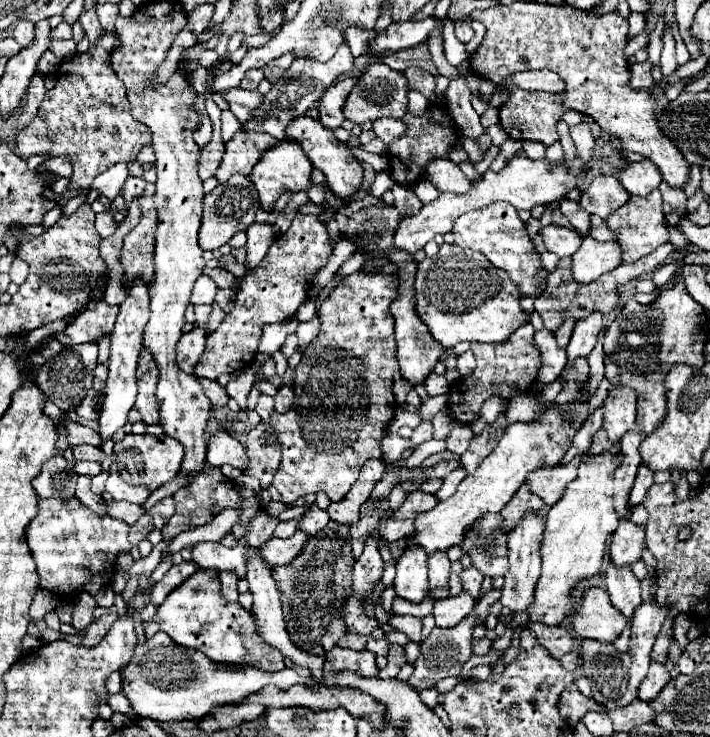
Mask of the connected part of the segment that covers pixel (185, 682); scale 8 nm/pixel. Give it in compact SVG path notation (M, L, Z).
M162 633L162 637L164 637L162 645L160 645L160 635L156 635L150 641L146 641L144 645L136 645L134 657L130 659L130 663L120 673L122 675L122 693L130 699L130 703L132 703L132 707L134 707L138 717L148 717L148 719L154 719L154 721L202 719L216 705L238 703L238 701L242 701L242 697L258 693L266 685L276 685L280 689L286 689L286 687L302 683L302 681L314 681L314 677L300 677L294 669L282 669L278 673L262 673L260 669L254 669L254 667L218 665L218 663L212 663L204 653L180 647L170 637L166 637L164 633Z

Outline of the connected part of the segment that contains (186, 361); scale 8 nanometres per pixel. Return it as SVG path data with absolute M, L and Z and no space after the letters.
M192 329L190 333L182 335L178 341L178 367L184 369L184 373L194 373L196 363L200 361L200 355L206 345L206 333L204 329Z

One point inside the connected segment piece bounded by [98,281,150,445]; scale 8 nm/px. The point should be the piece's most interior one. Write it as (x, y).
(121, 389)

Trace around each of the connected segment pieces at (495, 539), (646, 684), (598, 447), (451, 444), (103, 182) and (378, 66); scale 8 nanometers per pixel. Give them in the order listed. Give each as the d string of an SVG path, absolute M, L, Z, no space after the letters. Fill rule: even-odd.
M490 513L484 517L474 533L466 535L462 543L462 551L472 557L472 565L488 577L500 577L508 569L508 549L506 549L506 533L498 531L500 515Z
M652 663L650 665L650 671L646 675L646 679L642 681L640 685L640 691L638 691L638 699L642 701L650 701L652 697L656 697L662 689L662 685L666 685L670 681L670 675L666 671L666 665L658 665L658 663Z
M600 429L596 435L594 435L594 445L592 445L592 455L596 453L602 453L602 451L610 451L610 453L616 453L618 449L614 445L608 443L608 437L606 437L606 431Z
M456 425L446 437L446 449L456 455L462 455L468 449L470 439L472 439L472 429L468 425Z
M114 165L112 169L108 169L106 173L102 173L94 179L92 189L100 191L100 195L104 195L112 201L120 193L126 177L128 177L128 167L126 165Z
M372 63L366 67L358 83L352 87L346 103L344 103L344 117L352 123L366 123L382 117L402 117L406 113L408 105L408 89L406 89L406 77L402 77L400 71L390 69L384 63Z

